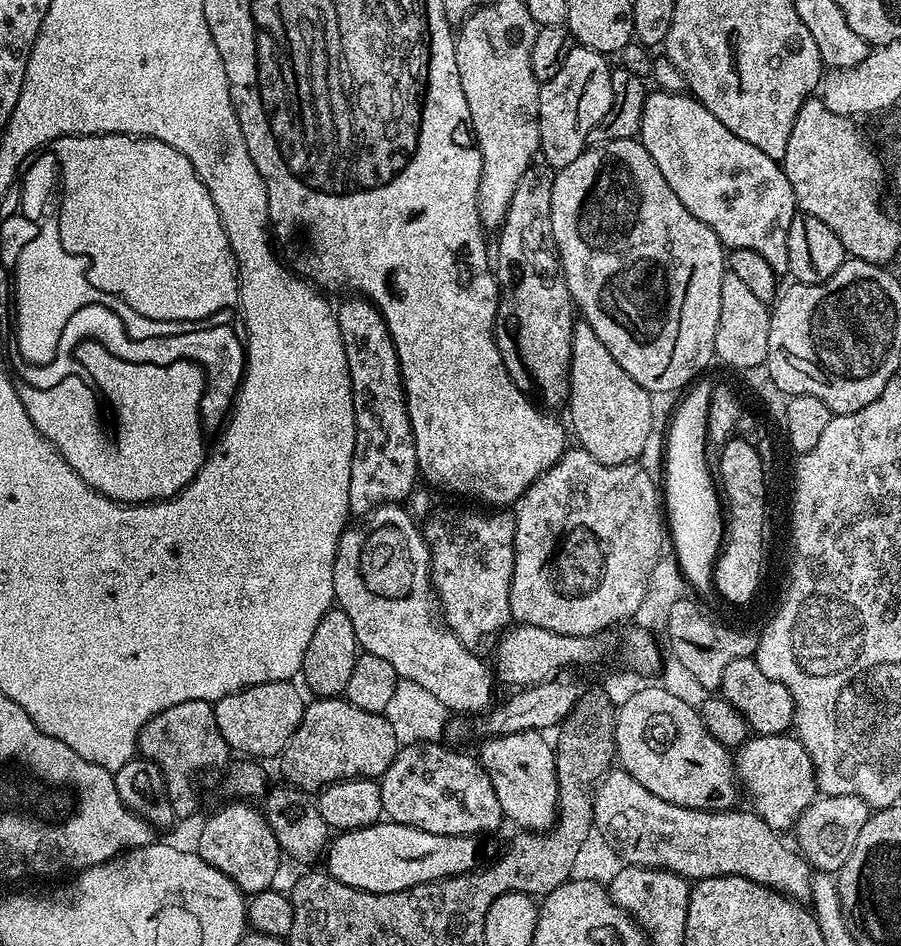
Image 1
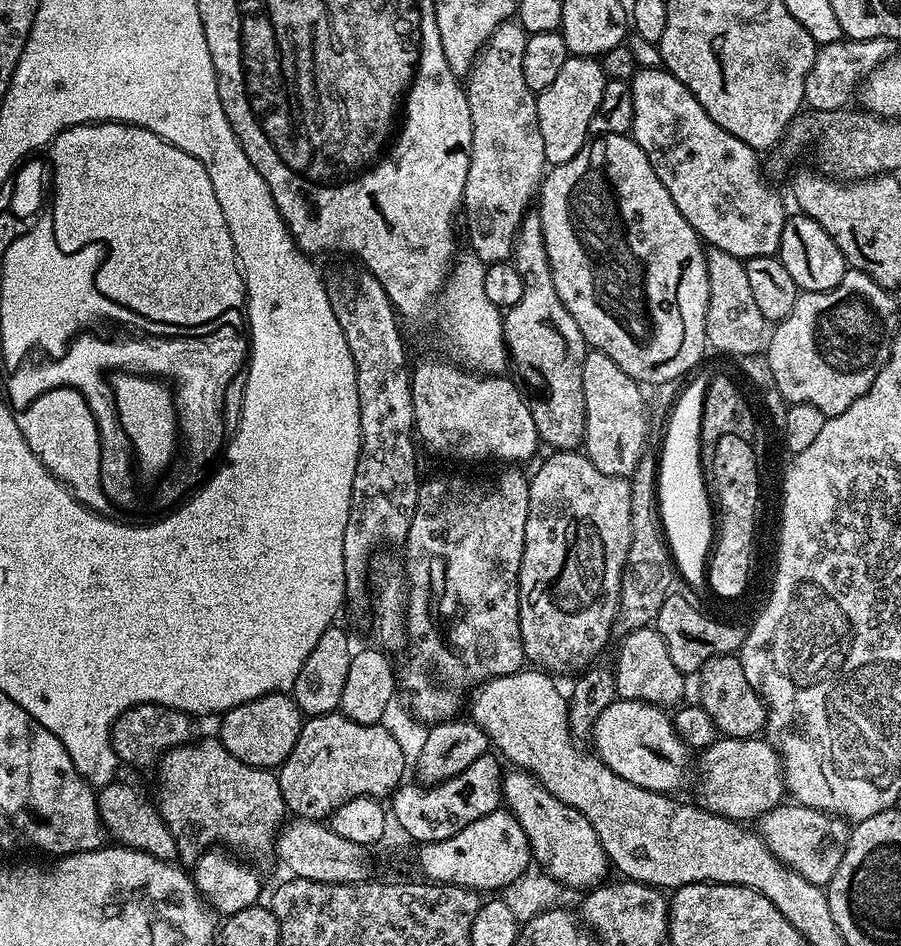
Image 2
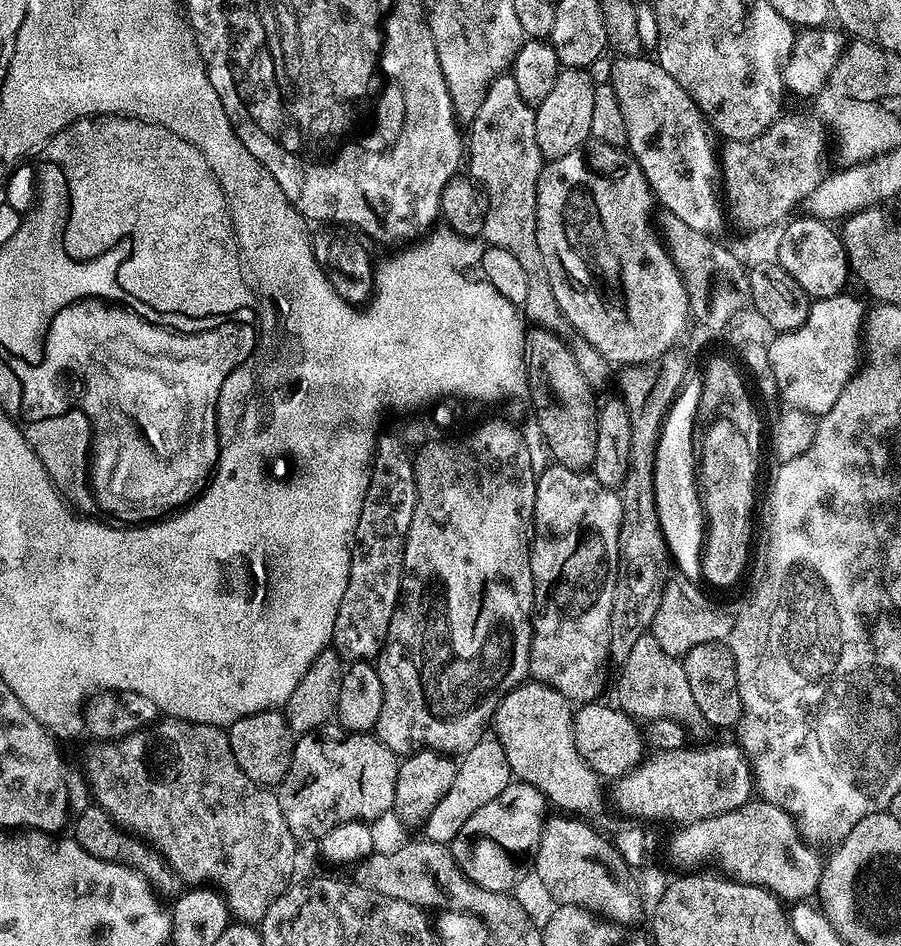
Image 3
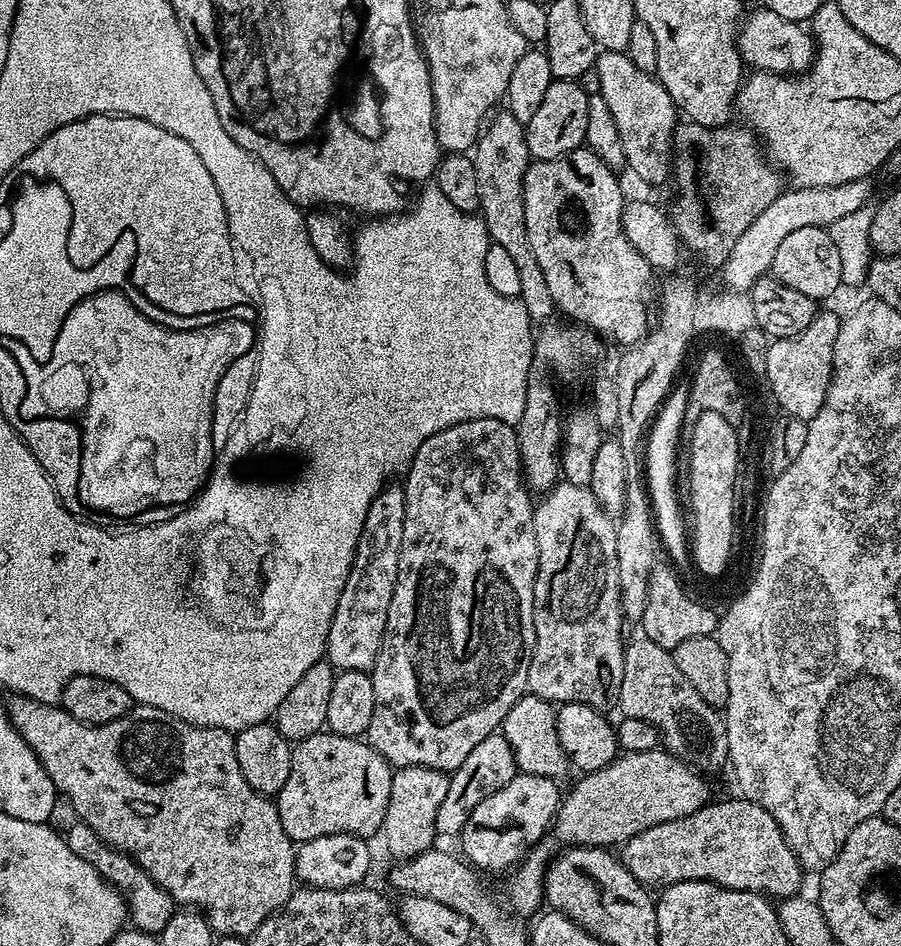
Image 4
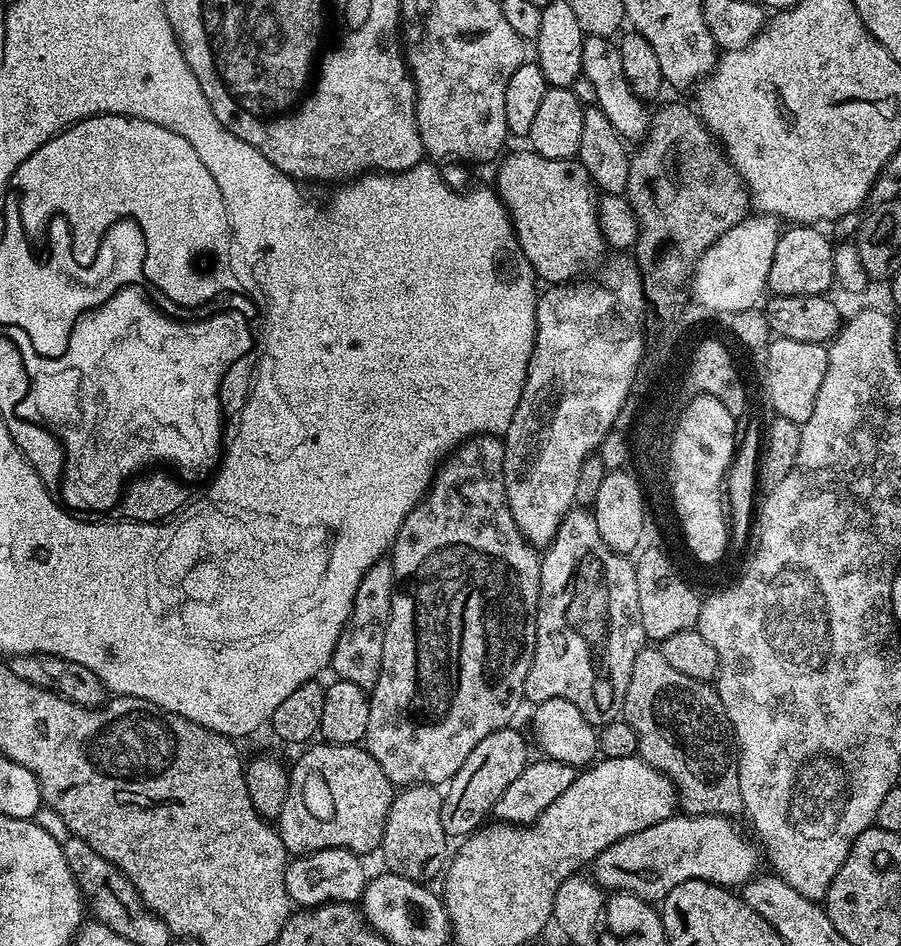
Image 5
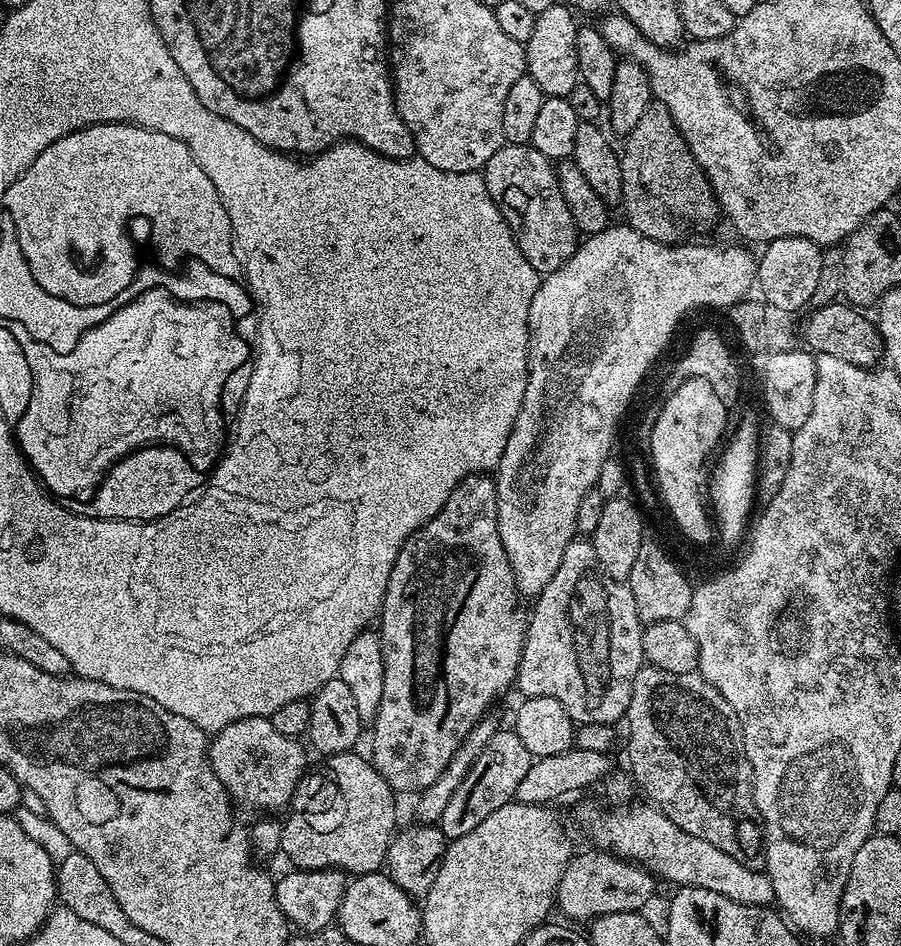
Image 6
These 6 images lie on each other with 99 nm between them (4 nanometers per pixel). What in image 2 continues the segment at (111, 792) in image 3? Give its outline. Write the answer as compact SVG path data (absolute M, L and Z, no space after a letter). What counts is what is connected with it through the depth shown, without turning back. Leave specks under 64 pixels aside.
M219 739L198 740L171 748L158 761L160 781L156 784L154 803L170 834L174 834L179 859L185 865L191 866L213 846L223 846L237 853L245 852L248 856L271 857L276 847L276 834L286 819L279 775L275 771L255 768L234 758L234 754L230 754L230 750L226 750Z

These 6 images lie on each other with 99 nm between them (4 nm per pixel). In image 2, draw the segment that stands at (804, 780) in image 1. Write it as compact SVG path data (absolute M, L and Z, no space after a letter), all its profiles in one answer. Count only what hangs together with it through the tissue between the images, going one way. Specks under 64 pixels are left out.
M718 738L698 756L700 781L696 792L700 807L707 812L741 822L756 822L770 810L777 808L786 796L784 762L776 747L764 738Z

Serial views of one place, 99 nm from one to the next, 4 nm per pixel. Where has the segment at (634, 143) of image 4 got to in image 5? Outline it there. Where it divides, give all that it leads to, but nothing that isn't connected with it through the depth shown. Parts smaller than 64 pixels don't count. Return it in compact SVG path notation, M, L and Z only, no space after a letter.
M585 35L582 42L582 75L590 78L597 95L595 107L600 108L602 114L606 114L606 118L610 118L610 126L618 130L621 140L643 140L648 132L650 108L634 94L634 90L630 90L630 82L626 82L626 74L622 71L619 47L609 37Z

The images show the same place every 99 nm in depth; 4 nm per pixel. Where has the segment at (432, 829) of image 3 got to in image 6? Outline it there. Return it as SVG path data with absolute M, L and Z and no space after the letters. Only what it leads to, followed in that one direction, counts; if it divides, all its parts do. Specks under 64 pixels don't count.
M497 730L494 738L490 738L482 754L478 754L476 761L470 766L466 778L462 778L458 790L454 790L454 798L450 798L446 810L442 810L438 821L440 831L449 841L457 840L462 838L462 834L470 834L470 830L474 830L478 822L490 818L490 814L494 814L498 806L513 803L518 786L522 778L526 778L526 770L530 770L533 759L530 750L522 746L522 738L518 738L514 730Z

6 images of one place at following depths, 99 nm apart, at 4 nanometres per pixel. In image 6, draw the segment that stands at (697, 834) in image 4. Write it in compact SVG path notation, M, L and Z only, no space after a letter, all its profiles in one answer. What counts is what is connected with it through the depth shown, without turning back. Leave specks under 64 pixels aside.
M603 850L577 851L562 874L562 882L556 891L555 907L572 920L591 922L606 914L640 912L643 904L656 892L657 877L639 864L622 860Z

